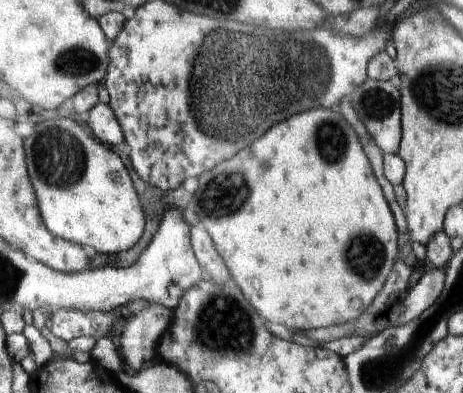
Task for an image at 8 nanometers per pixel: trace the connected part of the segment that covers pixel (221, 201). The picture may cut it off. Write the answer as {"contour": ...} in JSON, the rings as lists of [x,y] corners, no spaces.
{"contour":[[[339,106],[338,110],[328,110],[328,108],[308,110],[308,112],[296,114],[288,120],[272,126],[262,138],[252,142],[248,146],[248,150],[242,150],[232,160],[221,162],[216,165],[216,168],[204,171],[197,179],[196,198],[200,204],[197,208],[197,212],[200,212],[198,214],[199,222],[205,226],[211,236],[213,245],[223,258],[226,268],[229,270],[231,278],[236,281],[240,292],[258,311],[263,321],[283,324],[293,332],[304,332],[310,328],[316,329],[352,322],[378,296],[388,273],[398,258],[397,226],[392,211],[354,129],[342,118]]]}

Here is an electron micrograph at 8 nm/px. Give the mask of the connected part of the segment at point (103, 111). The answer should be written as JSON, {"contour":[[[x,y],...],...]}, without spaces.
{"contour":[[[99,102],[85,116],[92,132],[105,144],[120,145],[126,142],[122,124],[109,104]]]}

